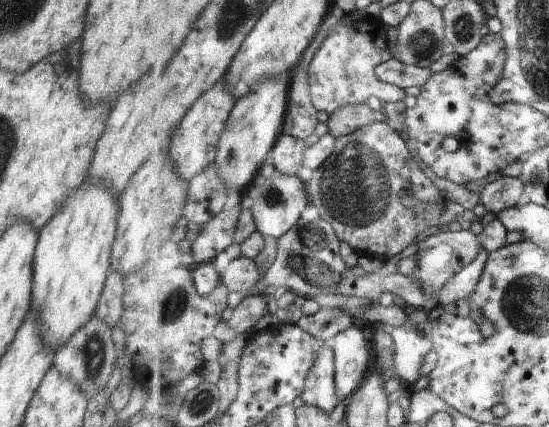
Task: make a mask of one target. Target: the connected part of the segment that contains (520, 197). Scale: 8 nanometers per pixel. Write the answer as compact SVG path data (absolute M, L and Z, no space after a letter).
M503 176L489 183L481 193L481 201L488 212L502 213L527 200L526 184L521 177Z

